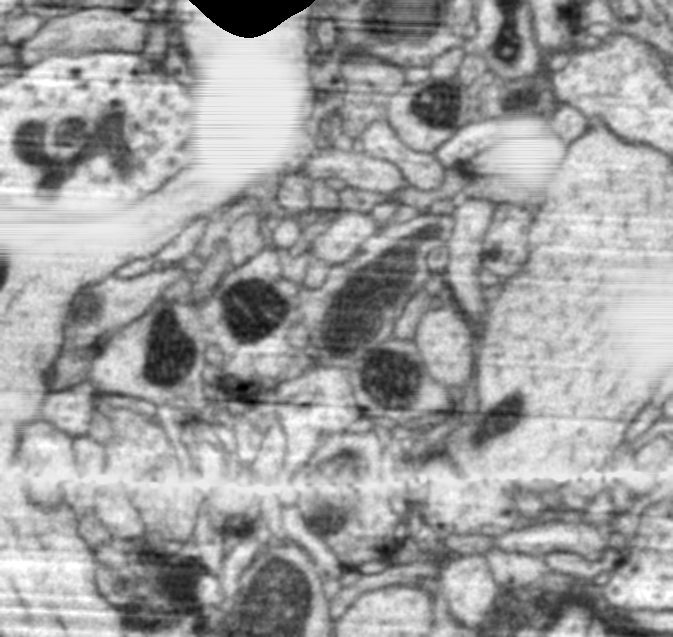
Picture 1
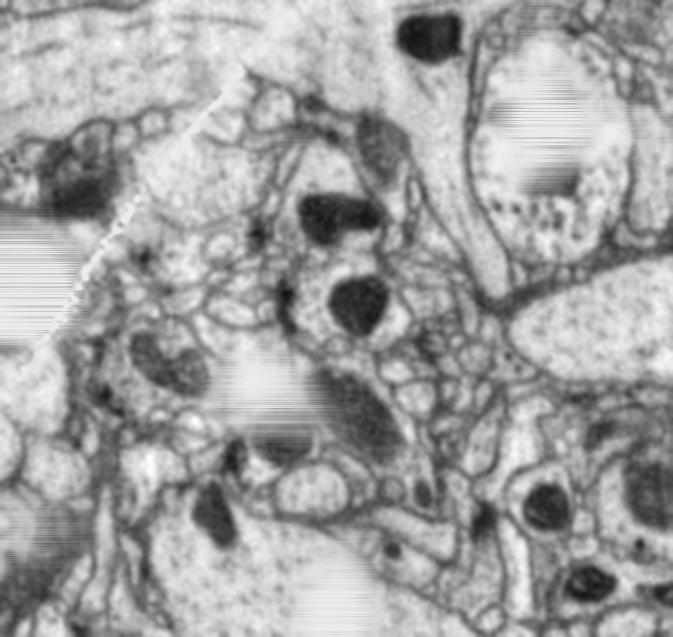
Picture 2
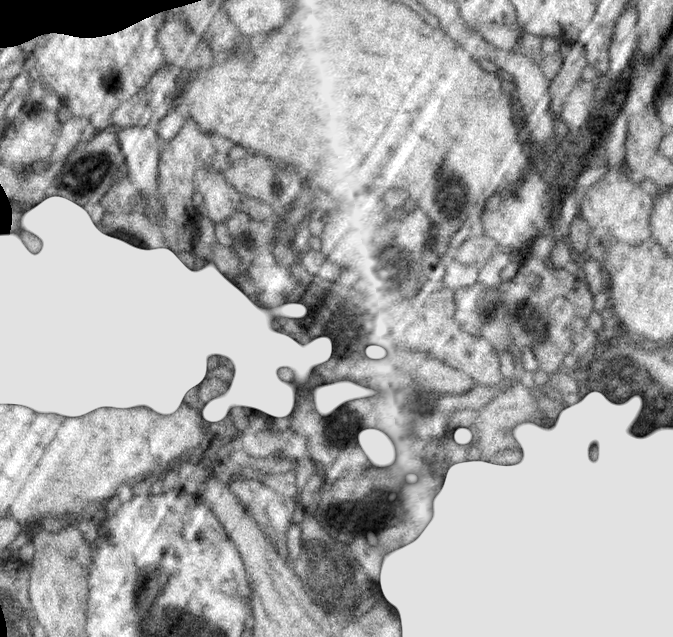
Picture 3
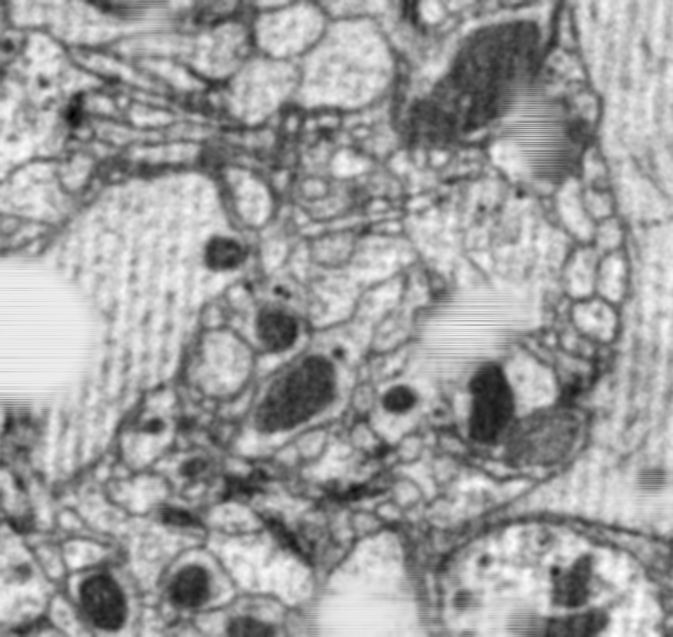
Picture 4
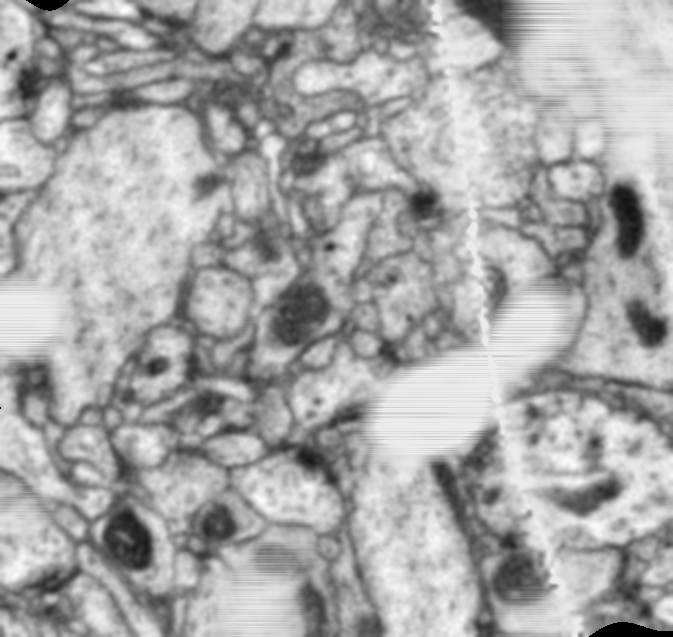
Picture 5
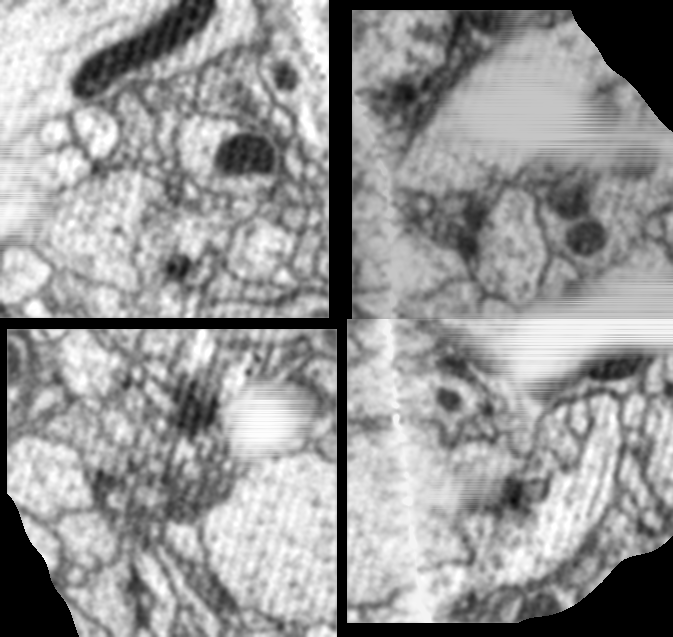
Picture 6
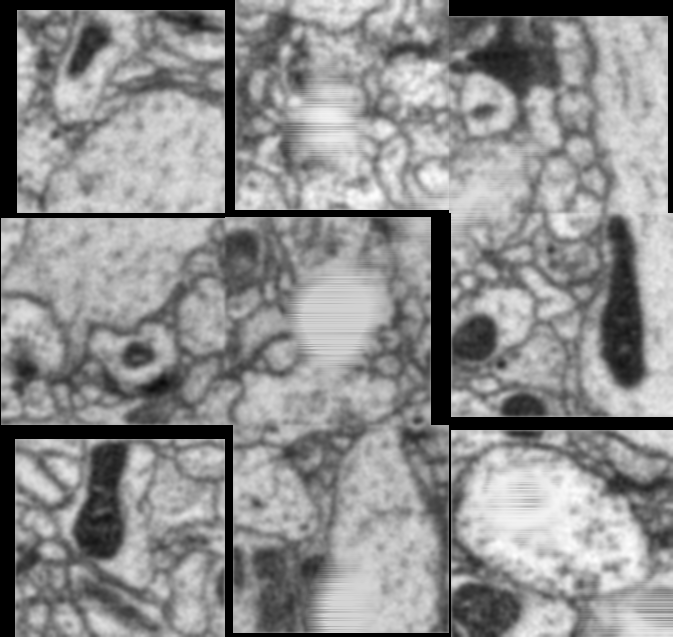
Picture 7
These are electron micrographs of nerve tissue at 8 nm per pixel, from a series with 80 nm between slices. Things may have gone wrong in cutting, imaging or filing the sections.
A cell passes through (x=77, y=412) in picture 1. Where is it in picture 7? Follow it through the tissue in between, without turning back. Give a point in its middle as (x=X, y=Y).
(x=570, y=217)

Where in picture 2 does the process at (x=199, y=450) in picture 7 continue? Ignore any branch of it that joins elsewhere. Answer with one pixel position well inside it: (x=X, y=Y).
(x=483, y=440)

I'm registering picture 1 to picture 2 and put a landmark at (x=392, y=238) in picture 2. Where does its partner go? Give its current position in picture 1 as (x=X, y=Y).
(x=183, y=288)

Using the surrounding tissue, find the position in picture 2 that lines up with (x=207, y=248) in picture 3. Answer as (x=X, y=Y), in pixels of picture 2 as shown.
(x=464, y=499)

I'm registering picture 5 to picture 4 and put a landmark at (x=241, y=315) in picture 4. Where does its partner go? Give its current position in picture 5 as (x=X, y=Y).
(x=229, y=248)

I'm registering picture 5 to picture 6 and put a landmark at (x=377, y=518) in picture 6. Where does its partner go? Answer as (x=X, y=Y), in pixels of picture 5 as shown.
(x=104, y=249)

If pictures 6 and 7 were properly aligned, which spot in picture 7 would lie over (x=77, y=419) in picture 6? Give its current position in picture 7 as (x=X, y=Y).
(x=365, y=53)

